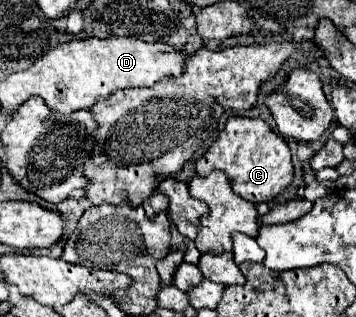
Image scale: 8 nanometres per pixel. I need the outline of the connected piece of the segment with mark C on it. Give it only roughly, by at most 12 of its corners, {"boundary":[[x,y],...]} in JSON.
{"boundary":[[229,116],[195,162],[253,204],[293,180],[287,142],[261,118]]}

